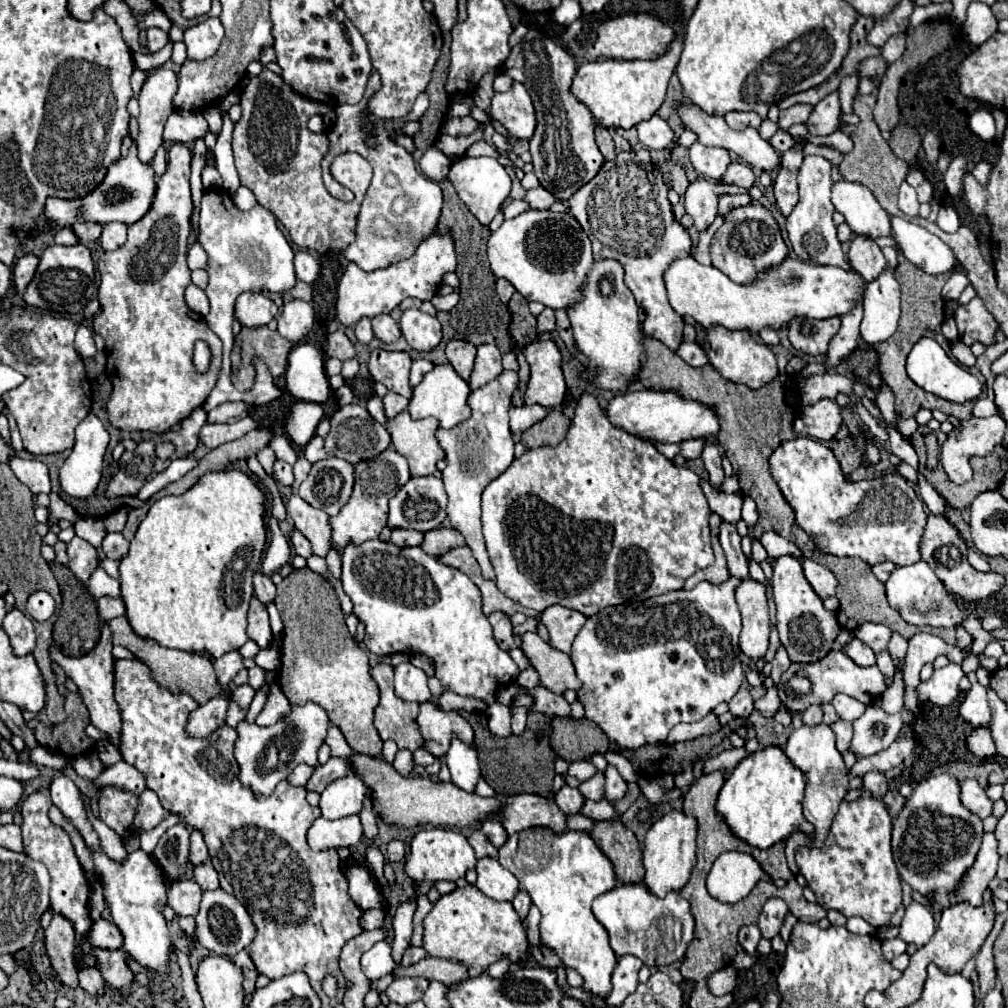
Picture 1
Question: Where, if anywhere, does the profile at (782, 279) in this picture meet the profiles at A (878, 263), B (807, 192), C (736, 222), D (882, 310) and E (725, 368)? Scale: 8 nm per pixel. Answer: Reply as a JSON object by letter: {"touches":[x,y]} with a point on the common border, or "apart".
{"A":{"touches":[859,274]},"B":{"touches":[822,264]},"C":{"touches":[752,281]},"D":{"touches":[863,292]},"E":{"touches":[730,329]}}

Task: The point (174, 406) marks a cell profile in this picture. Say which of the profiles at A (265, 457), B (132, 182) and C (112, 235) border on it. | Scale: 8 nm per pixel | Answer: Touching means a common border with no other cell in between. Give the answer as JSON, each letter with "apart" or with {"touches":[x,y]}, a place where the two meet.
{"A":"apart","B":{"touches":[149,206]},"C":{"touches":[122,245]}}

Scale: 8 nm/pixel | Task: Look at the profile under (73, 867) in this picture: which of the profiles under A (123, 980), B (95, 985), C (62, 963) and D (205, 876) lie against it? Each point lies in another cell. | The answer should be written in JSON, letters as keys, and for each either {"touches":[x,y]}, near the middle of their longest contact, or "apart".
{"A":{"touches":[94,957]},"B":{"touches":[87,967]},"C":{"touches":[74,936]},"D":"apart"}

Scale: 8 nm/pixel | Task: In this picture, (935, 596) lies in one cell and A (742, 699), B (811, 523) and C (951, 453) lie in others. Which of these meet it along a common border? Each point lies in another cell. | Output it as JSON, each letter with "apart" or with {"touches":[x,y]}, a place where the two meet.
{"A":"apart","B":{"touches":[910,563]},"C":"apart"}

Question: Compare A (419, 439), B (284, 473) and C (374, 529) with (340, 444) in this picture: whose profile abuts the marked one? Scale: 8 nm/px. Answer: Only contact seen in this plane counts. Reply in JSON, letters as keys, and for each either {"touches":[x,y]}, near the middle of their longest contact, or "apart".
{"A":{"touches":[389,435]},"B":"apart","C":{"touches":[372,457]}}

